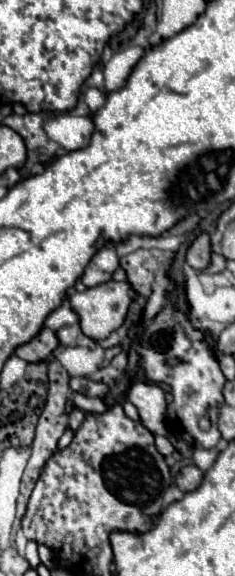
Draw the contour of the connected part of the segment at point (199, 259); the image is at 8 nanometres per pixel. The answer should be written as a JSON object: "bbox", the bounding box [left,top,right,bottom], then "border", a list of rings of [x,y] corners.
{"bbox":[186,233,212,271],"border":[[[206,233],[198,235],[196,241],[190,245],[188,253],[186,253],[186,261],[190,267],[202,271],[210,265],[210,255],[212,255],[212,247],[210,247],[210,237]]]}

